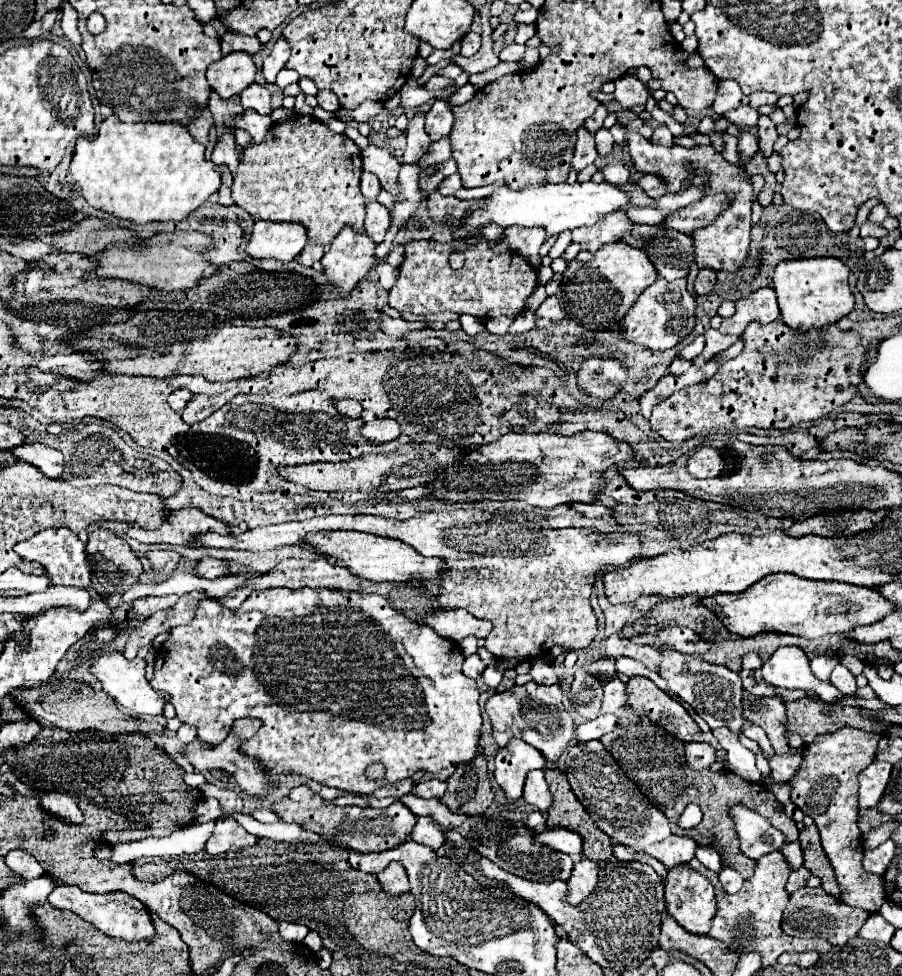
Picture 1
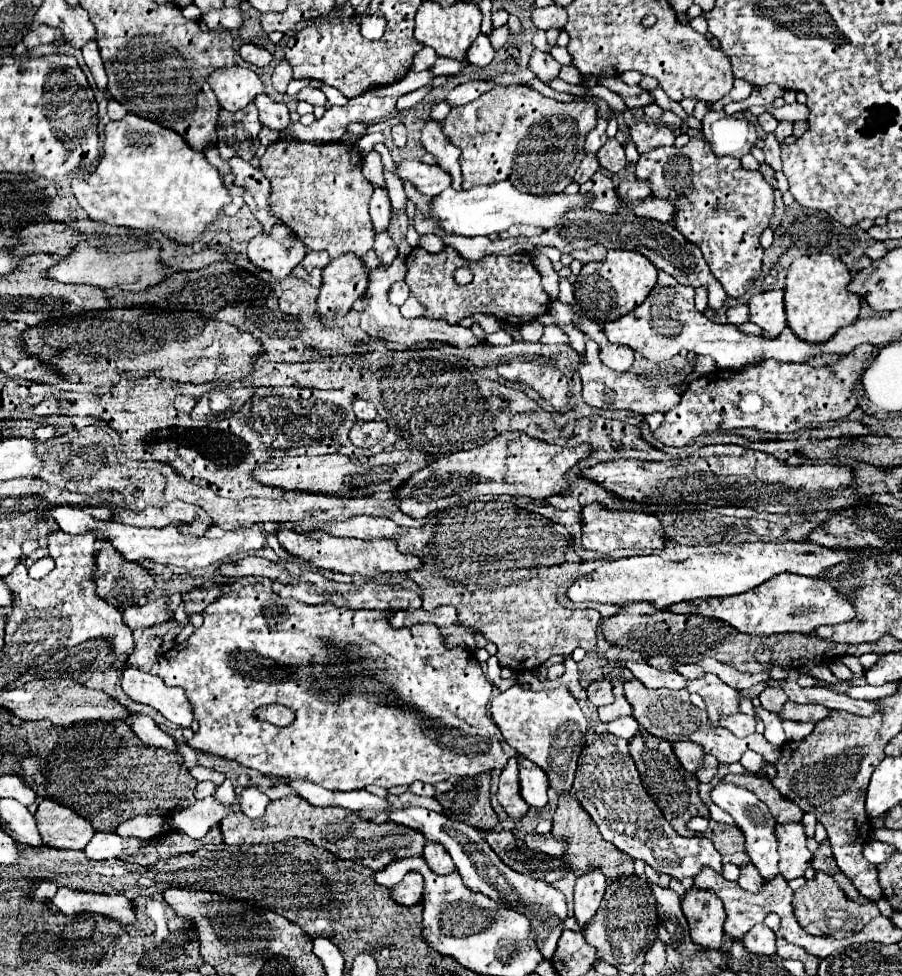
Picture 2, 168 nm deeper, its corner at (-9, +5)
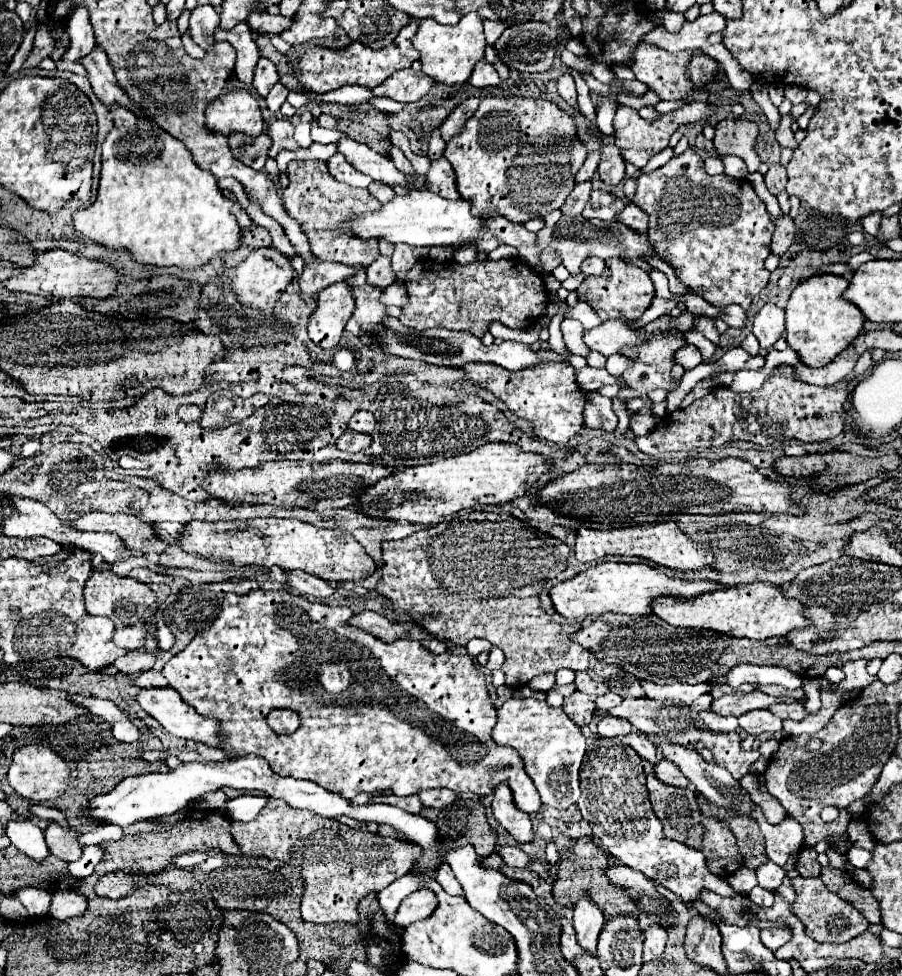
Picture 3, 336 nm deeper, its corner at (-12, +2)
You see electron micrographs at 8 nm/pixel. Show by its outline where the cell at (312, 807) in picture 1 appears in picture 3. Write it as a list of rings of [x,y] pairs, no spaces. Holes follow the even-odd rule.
[[[268,799],[254,821],[232,821],[230,833],[244,855],[280,859],[296,869],[304,881],[302,919],[310,923],[344,921],[356,925],[358,903],[368,893],[380,893],[392,881],[400,879],[412,869],[422,849],[408,841],[380,837],[350,829],[334,819],[316,817],[304,809],[292,809],[280,799]]]

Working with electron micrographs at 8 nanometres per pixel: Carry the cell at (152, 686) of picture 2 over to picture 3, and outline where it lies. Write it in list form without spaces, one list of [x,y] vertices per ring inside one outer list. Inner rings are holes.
[[[166,687],[166,689],[140,689],[138,693],[138,703],[140,707],[150,715],[154,717],[172,737],[178,737],[178,739],[190,739],[190,741],[196,741],[196,743],[204,743],[208,747],[216,747],[216,749],[222,749],[224,747],[224,737],[220,733],[220,723],[216,719],[208,719],[208,717],[202,717],[198,715],[192,707],[188,707],[180,693]]]

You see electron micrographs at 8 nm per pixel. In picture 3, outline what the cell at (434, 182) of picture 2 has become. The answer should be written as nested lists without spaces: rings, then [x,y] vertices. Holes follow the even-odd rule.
[[[342,137],[342,139],[338,139],[336,147],[338,147],[338,153],[342,153],[352,167],[356,167],[358,171],[370,175],[374,181],[400,183],[408,191],[422,191],[422,189],[426,189],[422,175],[416,175],[414,187],[408,187],[406,177],[394,167],[392,159],[372,151],[368,145],[362,145],[362,143],[358,143],[358,141],[350,139],[350,137]]]

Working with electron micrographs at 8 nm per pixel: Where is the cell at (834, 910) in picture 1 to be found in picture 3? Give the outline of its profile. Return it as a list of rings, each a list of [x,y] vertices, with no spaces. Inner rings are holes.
[[[796,877],[792,879],[792,887],[796,891],[796,901],[792,903],[792,913],[804,923],[806,935],[818,943],[846,943],[852,937],[864,933],[868,929],[868,921],[860,915],[860,911],[856,911],[850,903],[846,903],[844,899],[840,899],[838,895],[830,893],[824,883],[820,881],[820,877],[812,877],[812,879],[802,879]]]

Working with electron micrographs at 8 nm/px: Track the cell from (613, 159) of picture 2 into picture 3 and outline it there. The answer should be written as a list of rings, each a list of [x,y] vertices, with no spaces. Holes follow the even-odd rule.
[[[602,145],[598,175],[608,185],[618,185],[626,179],[624,159],[620,157],[620,149],[616,145]]]

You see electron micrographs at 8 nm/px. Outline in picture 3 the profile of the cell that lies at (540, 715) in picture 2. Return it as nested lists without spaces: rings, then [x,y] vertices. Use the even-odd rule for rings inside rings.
[[[534,697],[508,699],[498,707],[498,723],[492,731],[498,745],[514,747],[524,763],[524,771],[534,781],[542,805],[568,809],[580,797],[578,769],[586,751],[586,739],[576,723],[562,711],[562,707],[548,707],[546,701]]]

